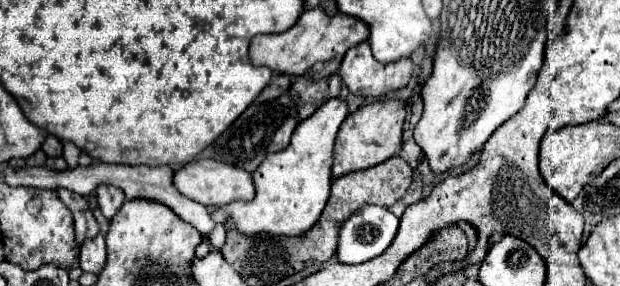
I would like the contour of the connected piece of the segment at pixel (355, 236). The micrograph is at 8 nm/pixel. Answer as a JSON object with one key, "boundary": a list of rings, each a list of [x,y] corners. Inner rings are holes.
{"boundary":[[[363,206],[339,230],[339,244],[337,244],[339,262],[361,264],[383,254],[387,246],[393,242],[397,228],[399,228],[399,218],[391,214],[385,206]]]}

